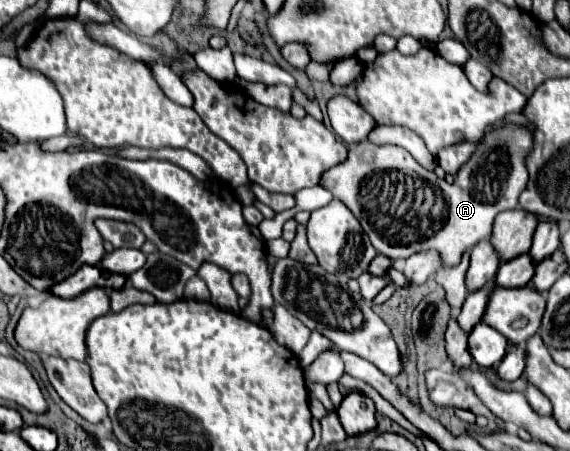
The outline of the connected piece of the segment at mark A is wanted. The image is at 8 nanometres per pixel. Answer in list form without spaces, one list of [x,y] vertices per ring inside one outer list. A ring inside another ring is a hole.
[[[501,122],[501,126],[493,124],[485,130],[483,138],[477,142],[475,152],[469,162],[459,168],[455,180],[447,184],[447,180],[437,178],[433,170],[423,168],[407,150],[401,146],[377,146],[369,140],[353,144],[349,148],[347,160],[331,166],[321,174],[319,186],[329,190],[333,198],[341,200],[361,222],[363,230],[371,238],[373,246],[379,254],[385,254],[393,260],[405,260],[421,250],[439,250],[445,266],[455,266],[461,262],[461,256],[475,246],[477,242],[491,236],[493,220],[503,210],[517,208],[517,198],[527,186],[527,166],[525,158],[533,150],[533,132],[525,126],[513,122]]]

